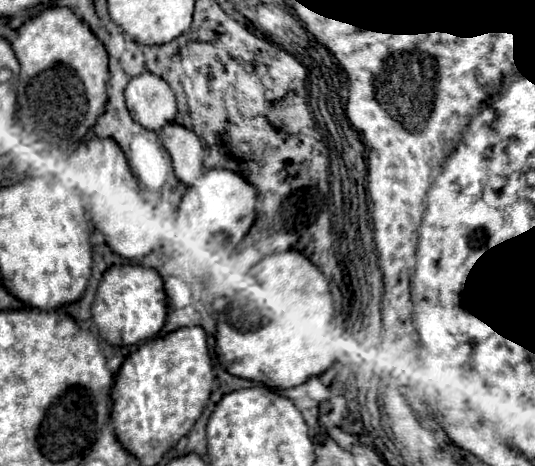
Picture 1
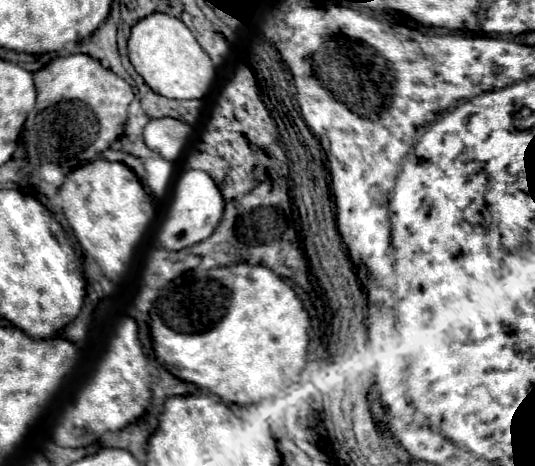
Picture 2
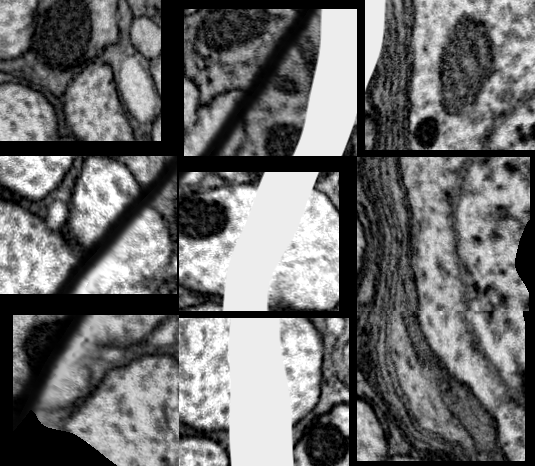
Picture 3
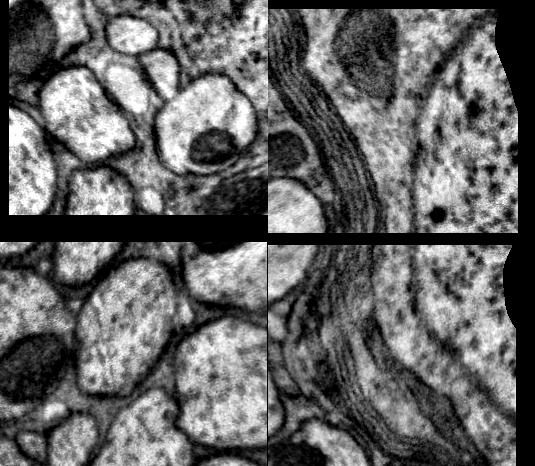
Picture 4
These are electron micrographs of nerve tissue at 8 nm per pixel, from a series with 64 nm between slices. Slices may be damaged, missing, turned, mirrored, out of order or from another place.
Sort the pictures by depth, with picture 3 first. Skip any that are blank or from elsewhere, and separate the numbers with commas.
3, 4, 1, 2

